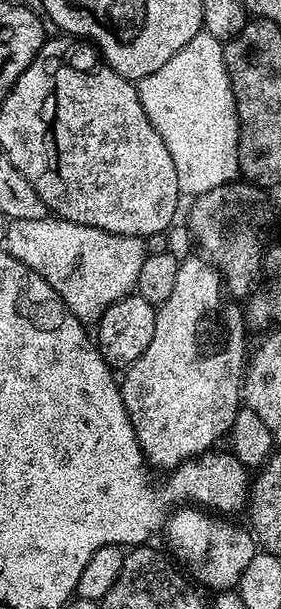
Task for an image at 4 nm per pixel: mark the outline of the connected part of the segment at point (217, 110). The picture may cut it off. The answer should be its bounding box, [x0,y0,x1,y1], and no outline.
[136,29,239,197]

